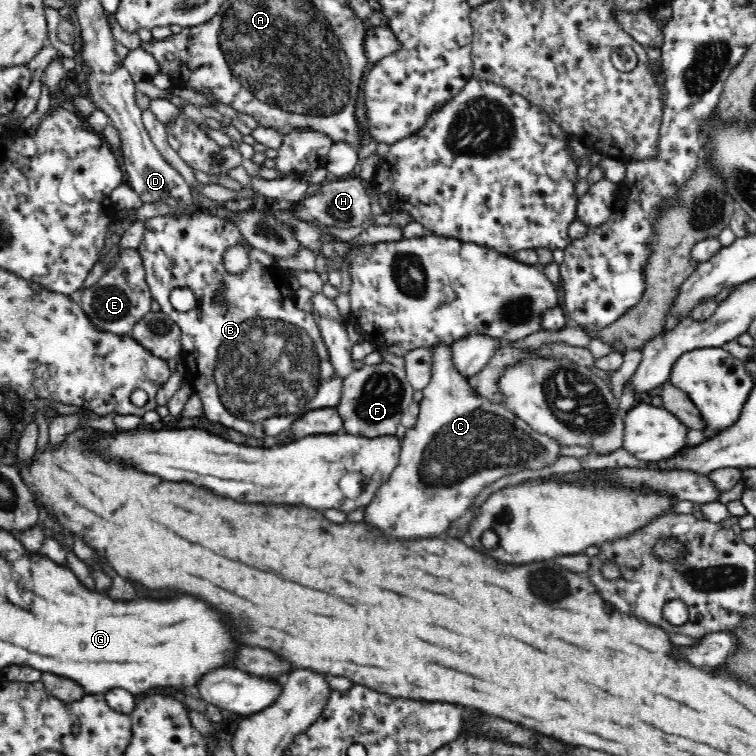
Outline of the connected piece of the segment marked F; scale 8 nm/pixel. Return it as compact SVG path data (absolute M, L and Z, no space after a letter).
M384 361L362 366L346 377L344 395L337 406L345 422L345 432L370 440L394 437L402 416L414 403L412 394L414 388L409 384L404 369Z

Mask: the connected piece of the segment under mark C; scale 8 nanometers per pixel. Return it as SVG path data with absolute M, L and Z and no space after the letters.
M436 348L434 349L434 353L436 353L436 372L434 372L432 384L423 391L423 399L419 404L419 419L417 420L417 424L412 430L407 430L401 442L399 462L391 472L390 478L382 484L371 500L371 503L365 507L365 520L369 520L372 524L379 526L383 532L392 533L393 536L405 538L443 536L445 531L450 528L450 524L452 524L456 518L460 518L460 516L470 508L470 505L473 504L474 498L476 498L486 486L490 486L492 482L496 482L496 480L500 480L500 478L504 478L504 476L512 476L512 474L524 472L524 470L542 470L542 468L554 466L554 464L564 456L564 454L562 454L562 446L566 446L566 444L562 442L560 437L550 436L549 433L540 432L537 428L534 428L531 424L522 420L517 414L514 414L504 402L494 402L490 400L483 392L478 391L476 386L471 384L468 379L458 374L457 370L455 370L452 365L451 348Z

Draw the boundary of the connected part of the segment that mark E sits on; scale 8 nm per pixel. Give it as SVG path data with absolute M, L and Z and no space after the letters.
M137 249L121 252L119 260L92 287L78 292L77 301L90 323L102 332L132 336L134 326L151 312L153 296L145 279L145 266Z

